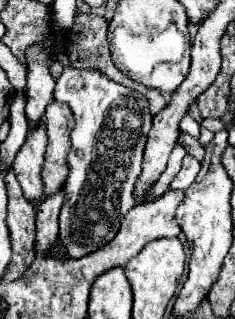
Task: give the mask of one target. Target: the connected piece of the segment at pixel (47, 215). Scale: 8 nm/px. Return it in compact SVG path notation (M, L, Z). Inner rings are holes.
M63 189L61 193L49 195L39 207L37 207L37 237L35 237L35 249L45 253L53 243L55 235L59 233L59 211L63 205Z

